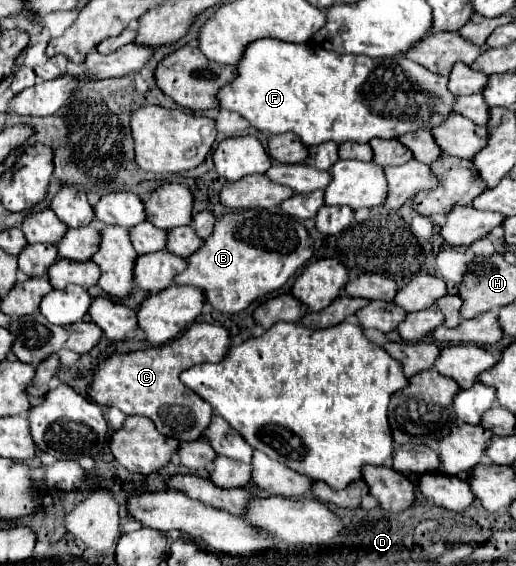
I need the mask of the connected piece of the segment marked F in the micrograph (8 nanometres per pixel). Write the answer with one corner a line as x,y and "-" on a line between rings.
258,39
246,45
242,59
236,63
236,69
236,77
218,91
218,105
222,109
238,113
258,131
292,131
308,147
326,141
334,141
338,145
346,141
368,143
372,137
394,139
414,129
432,129
450,115
454,103
454,95
450,95
446,89
446,77
434,75
422,65
400,57
372,59
366,55
340,55
308,43

